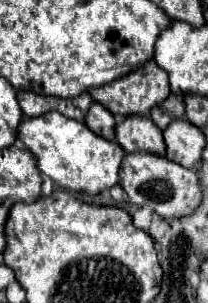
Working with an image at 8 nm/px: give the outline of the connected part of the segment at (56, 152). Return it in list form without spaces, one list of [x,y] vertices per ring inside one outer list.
[[[46,112],[34,118],[24,116],[18,126],[18,140],[34,154],[38,170],[62,188],[82,194],[98,194],[100,190],[108,190],[118,184],[124,150],[116,142],[98,138],[98,134],[86,130],[78,120],[70,120],[58,112]]]

